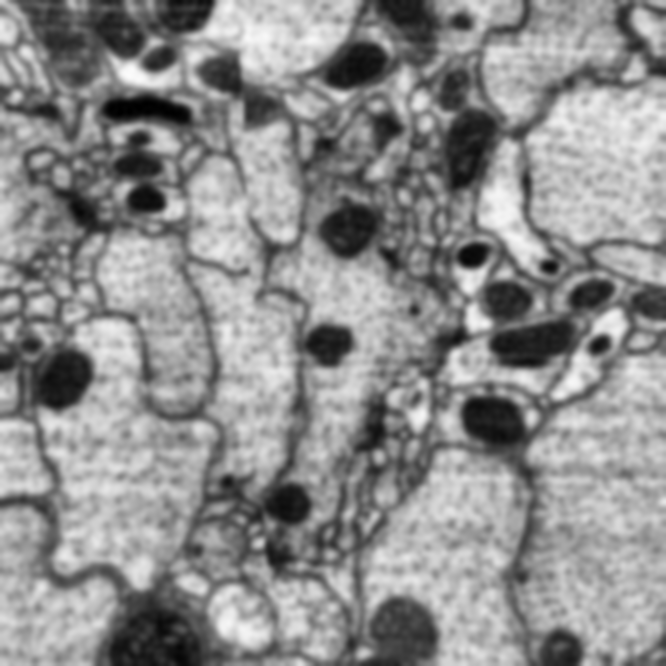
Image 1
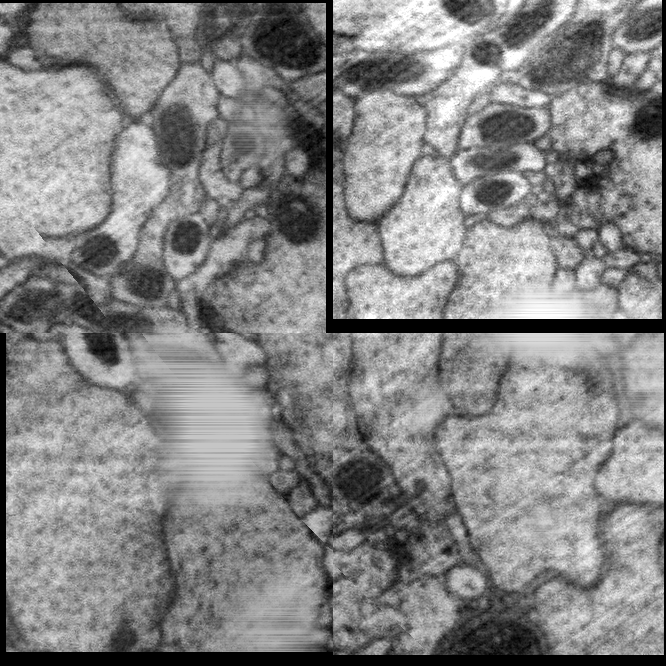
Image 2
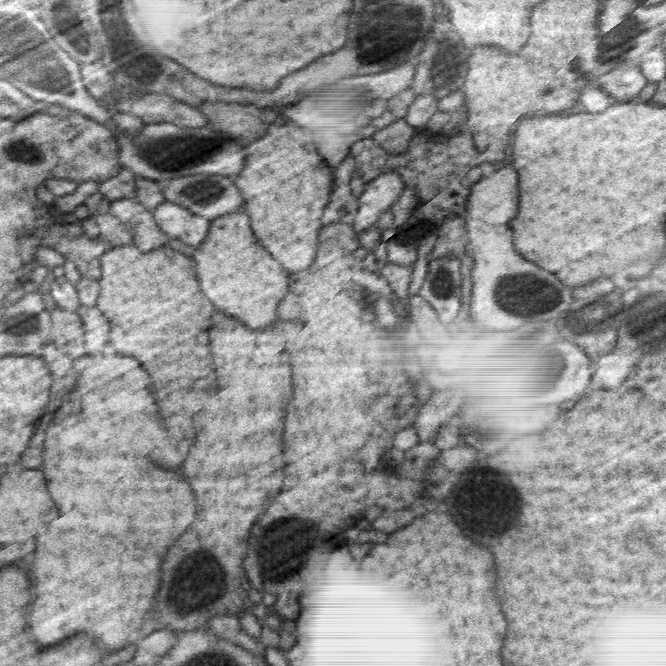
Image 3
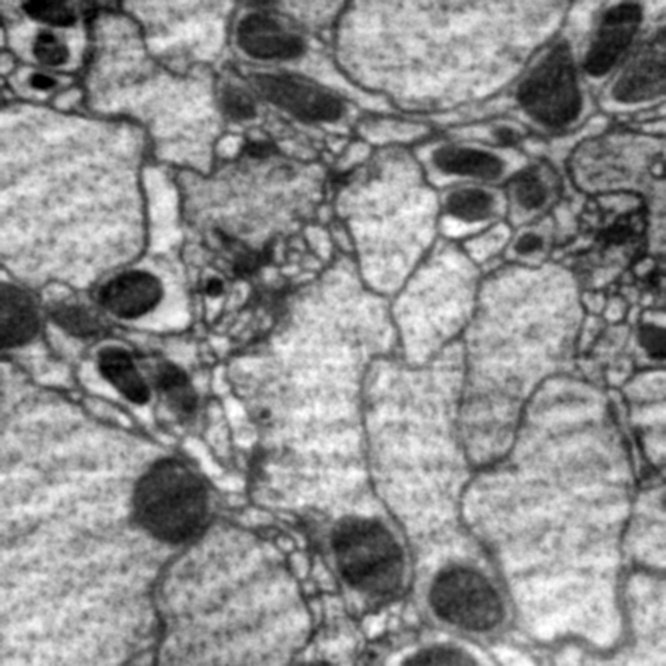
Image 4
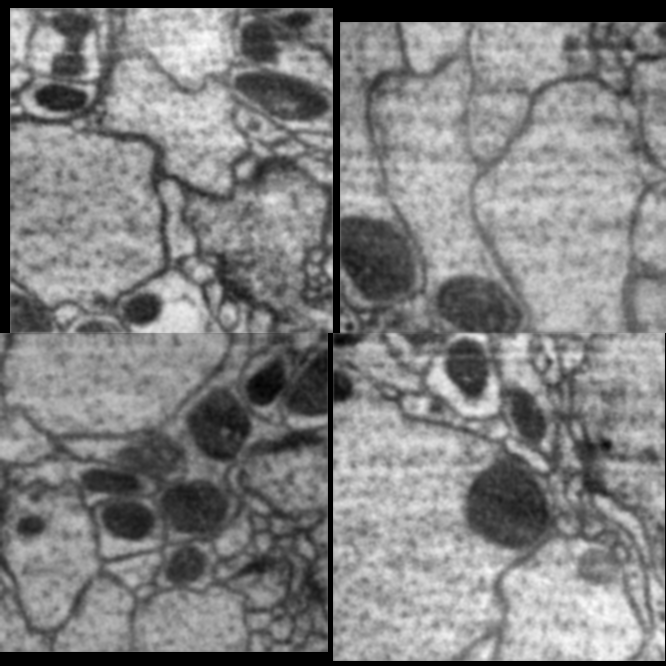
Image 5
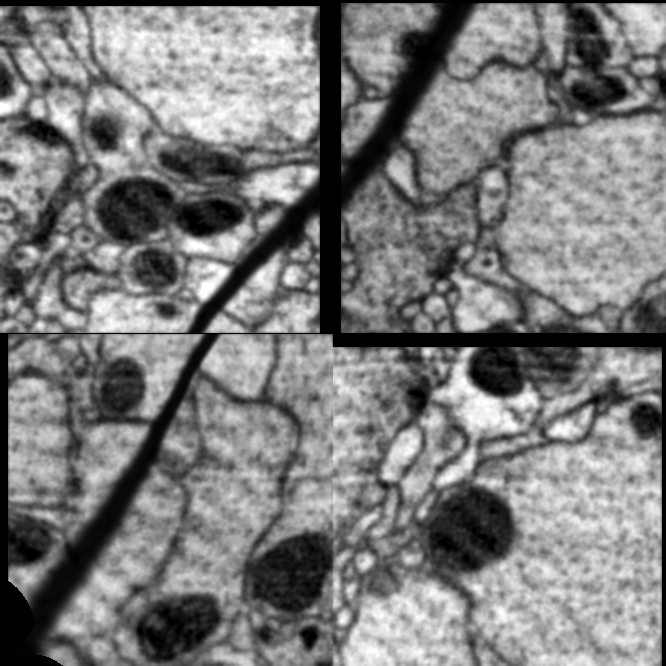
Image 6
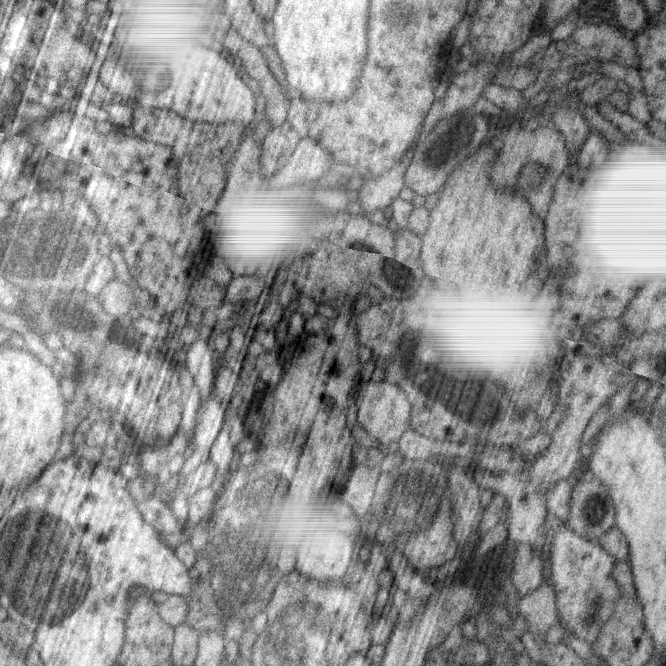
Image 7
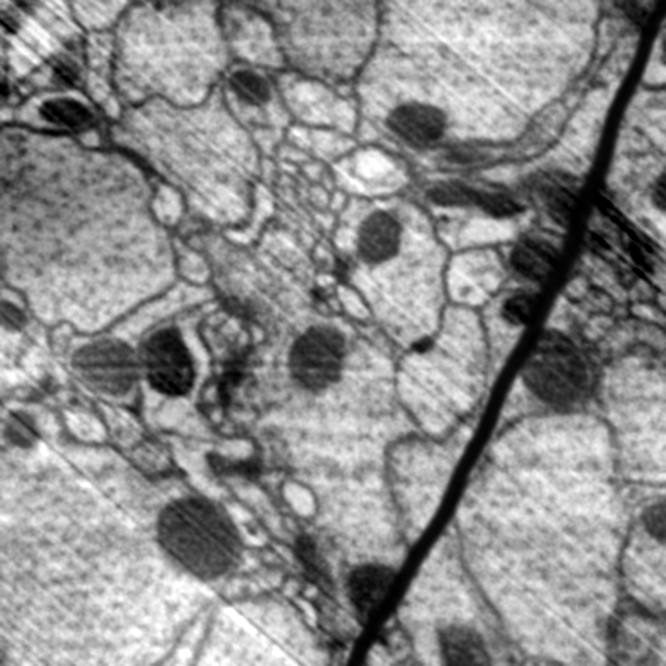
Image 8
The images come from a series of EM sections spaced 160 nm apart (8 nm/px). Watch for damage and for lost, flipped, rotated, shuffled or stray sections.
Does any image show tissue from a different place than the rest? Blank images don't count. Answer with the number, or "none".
7

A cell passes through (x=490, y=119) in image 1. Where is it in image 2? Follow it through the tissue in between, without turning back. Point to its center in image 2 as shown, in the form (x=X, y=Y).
(x=181, y=117)

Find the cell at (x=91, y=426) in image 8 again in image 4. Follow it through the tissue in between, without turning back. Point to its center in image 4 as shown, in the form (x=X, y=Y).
(x=99, y=408)

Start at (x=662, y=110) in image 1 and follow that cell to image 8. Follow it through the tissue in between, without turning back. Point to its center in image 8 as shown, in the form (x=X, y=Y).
(x=70, y=226)

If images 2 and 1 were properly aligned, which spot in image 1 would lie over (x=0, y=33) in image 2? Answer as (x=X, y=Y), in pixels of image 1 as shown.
(x=646, y=59)

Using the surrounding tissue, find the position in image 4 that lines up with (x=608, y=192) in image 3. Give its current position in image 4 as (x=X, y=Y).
(x=44, y=182)

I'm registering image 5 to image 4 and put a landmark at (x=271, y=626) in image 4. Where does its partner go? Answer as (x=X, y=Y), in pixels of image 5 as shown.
(x=603, y=620)

